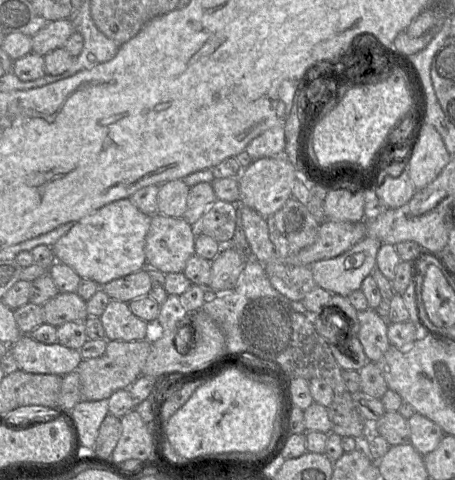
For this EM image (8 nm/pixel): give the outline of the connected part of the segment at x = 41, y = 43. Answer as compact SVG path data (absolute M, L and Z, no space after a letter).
M69 19L49 23L32 36L32 53L44 57L51 51L64 48L66 41L75 30Z

